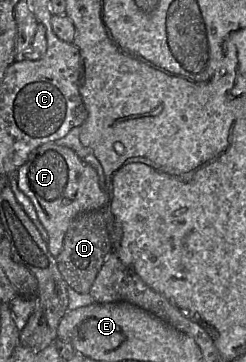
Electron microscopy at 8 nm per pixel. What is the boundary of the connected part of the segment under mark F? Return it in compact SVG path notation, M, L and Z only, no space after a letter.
M53 142L37 147L16 174L19 189L32 202L41 224L48 233L47 246L54 257L61 253L66 232L79 214L103 210L107 205L107 193L100 185L95 169L68 147Z

